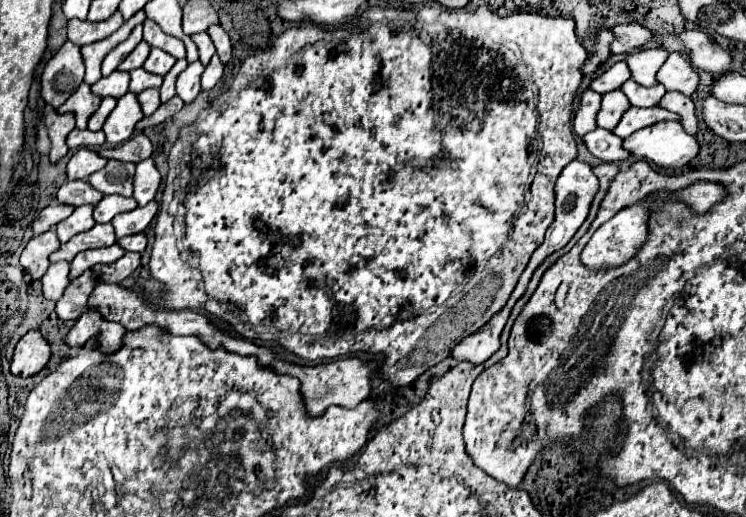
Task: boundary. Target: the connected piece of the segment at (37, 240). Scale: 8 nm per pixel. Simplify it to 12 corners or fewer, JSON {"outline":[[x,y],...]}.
{"outline":[[54,229],[36,235],[22,251],[20,265],[40,279],[48,255],[60,247]]}

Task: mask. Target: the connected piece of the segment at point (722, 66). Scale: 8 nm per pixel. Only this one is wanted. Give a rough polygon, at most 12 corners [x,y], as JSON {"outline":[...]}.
{"outline":[[682,31],[678,39],[694,67],[724,75],[730,53],[708,33]]}

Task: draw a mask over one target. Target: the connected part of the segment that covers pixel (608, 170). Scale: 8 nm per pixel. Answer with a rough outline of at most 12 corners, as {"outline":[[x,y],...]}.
{"outline":[[614,163],[594,167],[600,185],[592,203],[598,205],[618,173]]}

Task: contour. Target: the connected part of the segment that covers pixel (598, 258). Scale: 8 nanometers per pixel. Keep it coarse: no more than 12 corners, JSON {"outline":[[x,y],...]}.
{"outline":[[622,209],[582,251],[590,269],[618,267],[644,245],[648,209]]}

